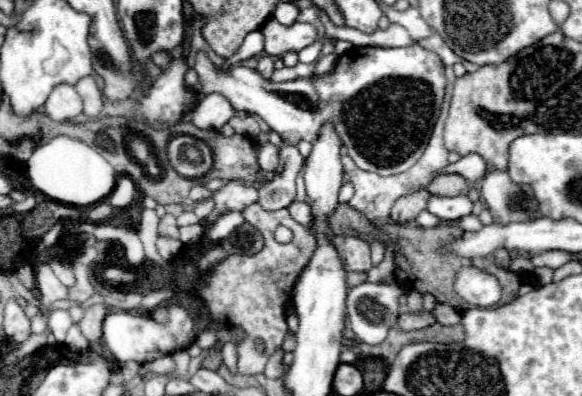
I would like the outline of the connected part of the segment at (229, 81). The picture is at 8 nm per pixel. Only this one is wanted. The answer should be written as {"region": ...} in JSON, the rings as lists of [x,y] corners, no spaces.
{"region":[[[354,47],[322,77],[272,83],[248,67],[218,71],[204,53],[194,65],[202,91],[224,95],[236,111],[260,115],[288,145],[316,141],[322,125],[332,123],[346,155],[358,169],[378,175],[408,171],[424,153],[444,99],[444,65],[424,47]]]}

